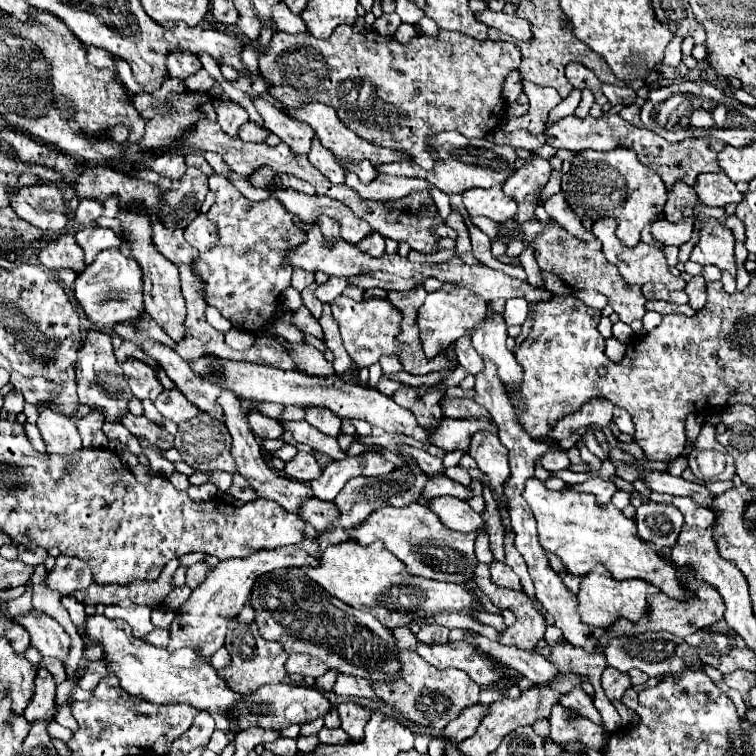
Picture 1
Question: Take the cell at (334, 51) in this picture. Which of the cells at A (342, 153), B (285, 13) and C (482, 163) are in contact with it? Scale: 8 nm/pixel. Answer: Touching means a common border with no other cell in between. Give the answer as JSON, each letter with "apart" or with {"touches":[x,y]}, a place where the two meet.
{"A":{"touches":[351,129]},"B":{"touches":[290,33]},"C":{"touches":[436,151]}}

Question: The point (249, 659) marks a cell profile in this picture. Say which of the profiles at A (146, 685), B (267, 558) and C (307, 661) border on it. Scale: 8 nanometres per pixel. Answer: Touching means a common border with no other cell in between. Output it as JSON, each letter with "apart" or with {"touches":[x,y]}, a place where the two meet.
{"A":{"touches":[228,685]},"B":{"touches":[227,630]},"C":{"touches":[285,666]}}

